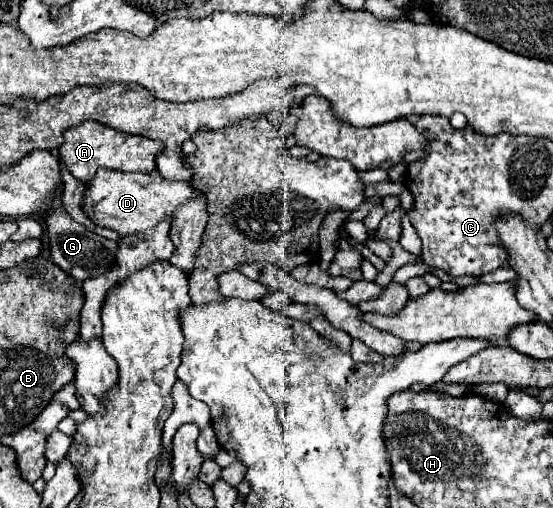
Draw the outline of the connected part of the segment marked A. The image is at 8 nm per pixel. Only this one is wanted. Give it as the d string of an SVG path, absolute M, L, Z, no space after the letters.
M86 121L74 129L66 129L64 143L58 147L58 153L60 153L60 159L64 161L64 165L68 167L68 171L78 181L90 183L94 179L94 173L102 167L124 171L124 173L136 173L136 171L150 173L156 167L154 157L156 157L158 149L162 149L162 145L158 141L150 141L146 137L136 137L136 135L126 135L126 133L114 131L106 125Z

